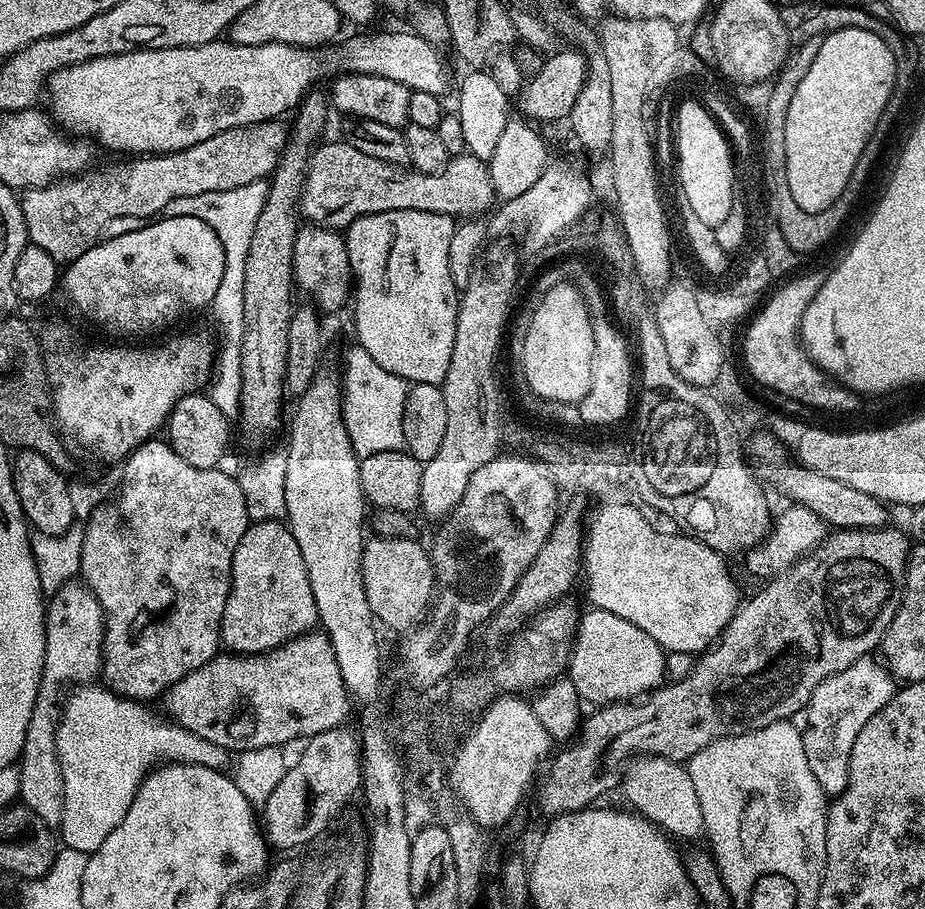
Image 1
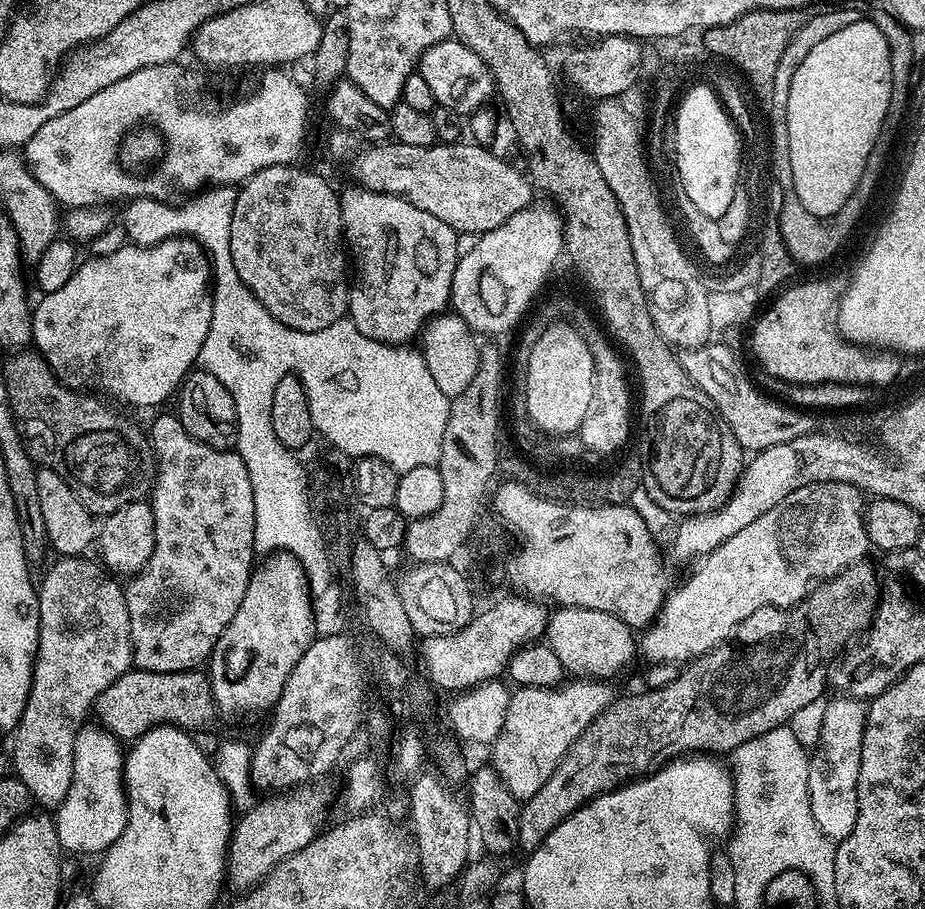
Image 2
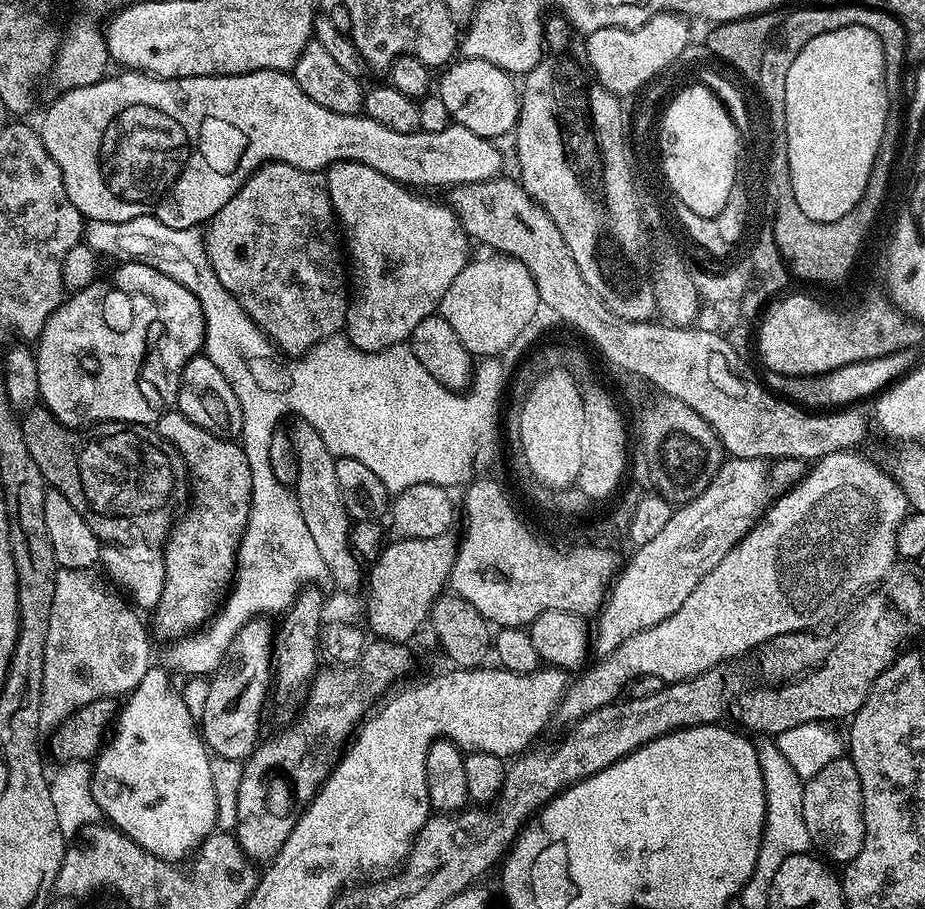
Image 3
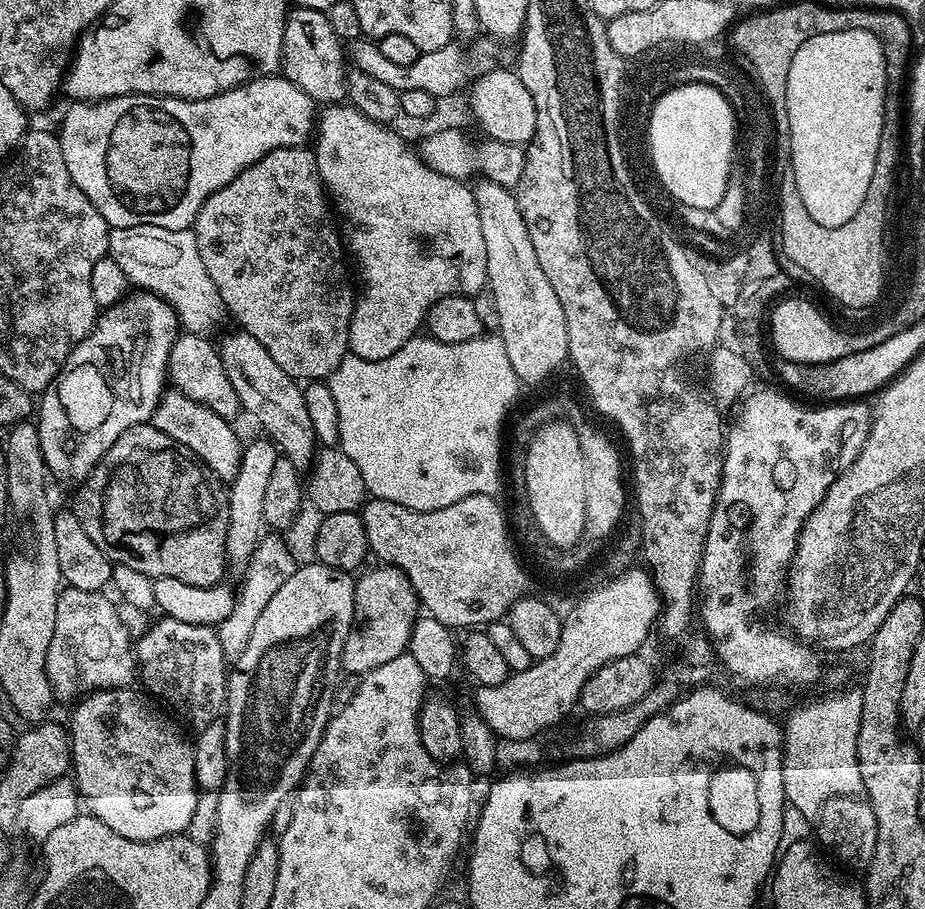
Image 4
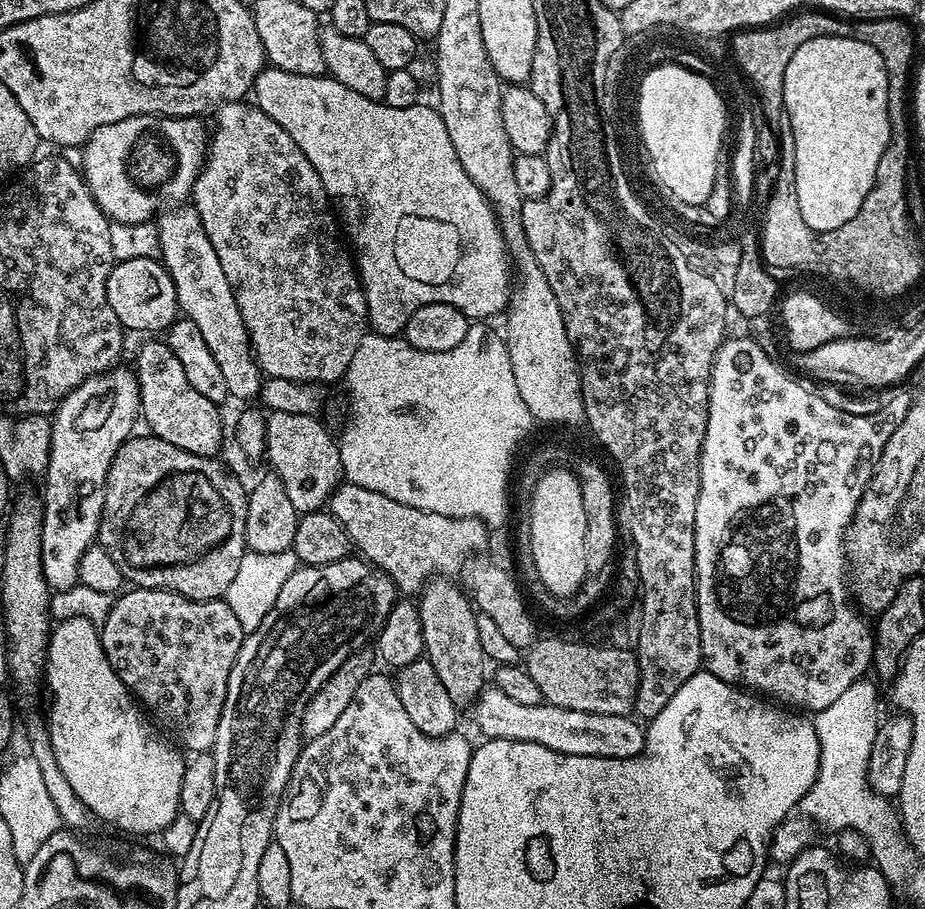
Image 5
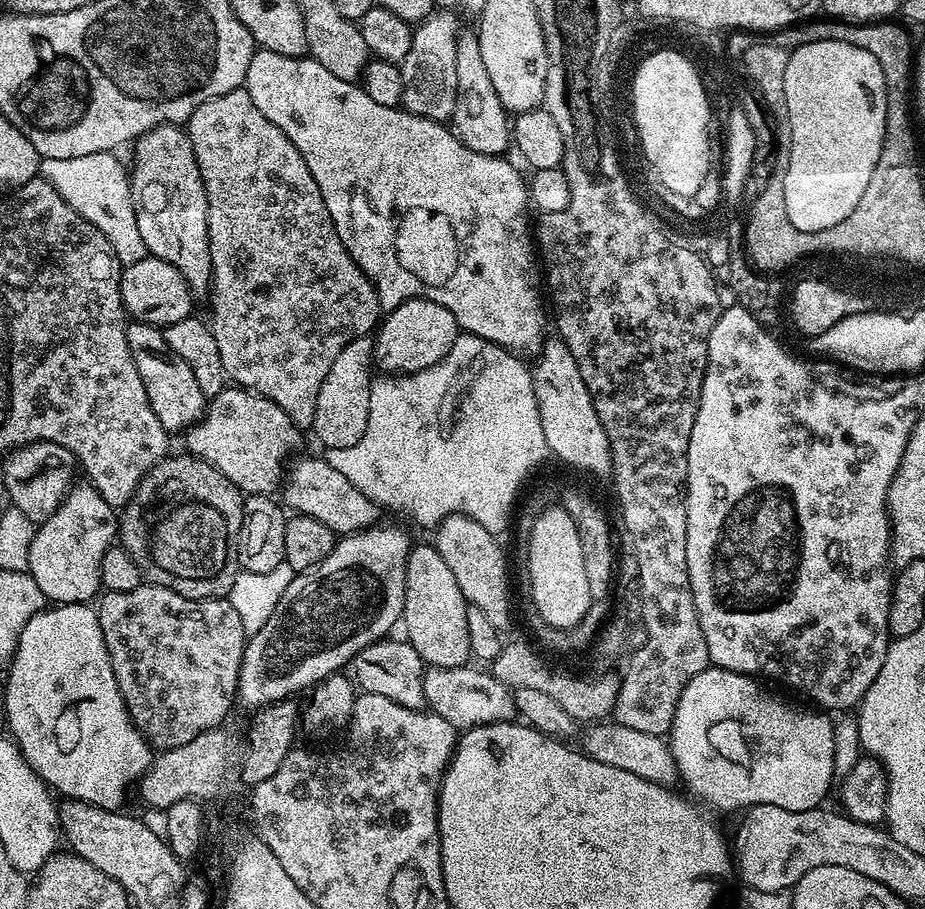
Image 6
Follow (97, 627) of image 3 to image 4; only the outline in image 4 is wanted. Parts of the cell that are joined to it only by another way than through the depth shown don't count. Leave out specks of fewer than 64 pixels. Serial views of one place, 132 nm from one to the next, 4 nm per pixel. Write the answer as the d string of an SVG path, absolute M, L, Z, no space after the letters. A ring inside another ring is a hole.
M65 587L56 603L54 638L46 654L46 674L57 701L79 701L90 692L131 685L137 671L134 640L119 618L117 605L103 591Z

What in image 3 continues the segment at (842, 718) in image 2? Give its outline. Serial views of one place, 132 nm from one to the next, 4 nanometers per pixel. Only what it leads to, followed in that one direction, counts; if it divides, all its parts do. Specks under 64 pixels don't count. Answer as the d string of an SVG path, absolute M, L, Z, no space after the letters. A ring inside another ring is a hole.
M841 758L830 762L805 783L802 818L813 845L820 848L829 861L847 864L858 856L865 842L864 799L858 770L851 759Z

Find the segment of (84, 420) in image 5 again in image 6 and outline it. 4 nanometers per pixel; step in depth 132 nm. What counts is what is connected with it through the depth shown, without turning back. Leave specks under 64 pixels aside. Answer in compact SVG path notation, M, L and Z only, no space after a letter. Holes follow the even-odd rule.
M79 484L69 488L58 510L35 529L30 542L26 571L42 588L46 600L57 605L82 604L101 591L102 554L118 540L117 509L111 508L91 484Z

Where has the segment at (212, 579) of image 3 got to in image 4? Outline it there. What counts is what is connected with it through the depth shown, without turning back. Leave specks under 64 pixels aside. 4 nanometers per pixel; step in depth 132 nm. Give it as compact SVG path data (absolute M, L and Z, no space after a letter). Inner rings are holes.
M175 390L165 391L150 423L174 442L190 449L218 479L230 482L238 474L242 441L236 437L235 430L231 428L233 425L212 410L206 410L206 406L194 402L194 398L186 398L186 394Z

